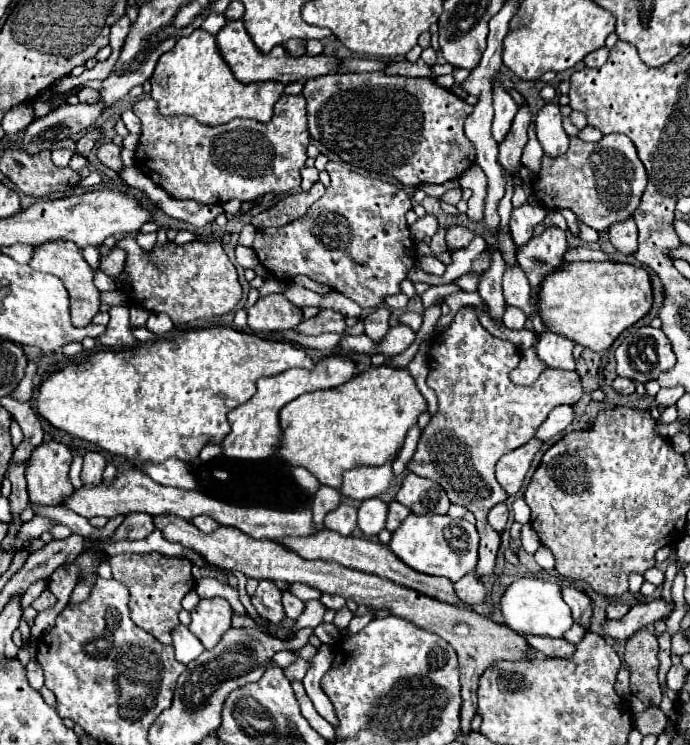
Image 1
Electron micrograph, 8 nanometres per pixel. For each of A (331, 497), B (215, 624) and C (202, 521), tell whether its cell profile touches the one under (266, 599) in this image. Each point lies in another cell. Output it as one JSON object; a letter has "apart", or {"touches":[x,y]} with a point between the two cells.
{"A":"apart","B":"apart","C":"apart"}

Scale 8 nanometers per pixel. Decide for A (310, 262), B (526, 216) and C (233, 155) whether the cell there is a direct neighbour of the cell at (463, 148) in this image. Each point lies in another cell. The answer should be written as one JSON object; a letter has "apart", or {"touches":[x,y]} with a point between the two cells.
{"A":{"touches":[343,163]},"B":"apart","C":{"touches":[306,114]}}

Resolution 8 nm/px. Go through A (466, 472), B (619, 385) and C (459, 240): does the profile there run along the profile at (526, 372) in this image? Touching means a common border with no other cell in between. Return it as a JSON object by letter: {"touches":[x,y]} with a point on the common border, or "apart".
{"A":{"touches":[515,367]},"B":"apart","C":"apart"}

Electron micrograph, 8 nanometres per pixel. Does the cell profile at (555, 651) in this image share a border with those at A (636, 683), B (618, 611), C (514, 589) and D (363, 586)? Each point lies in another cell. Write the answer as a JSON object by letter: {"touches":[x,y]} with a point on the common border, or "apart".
{"A":"apart","B":"apart","C":{"touches":[544,636]},"D":{"touches":[527,642]}}

